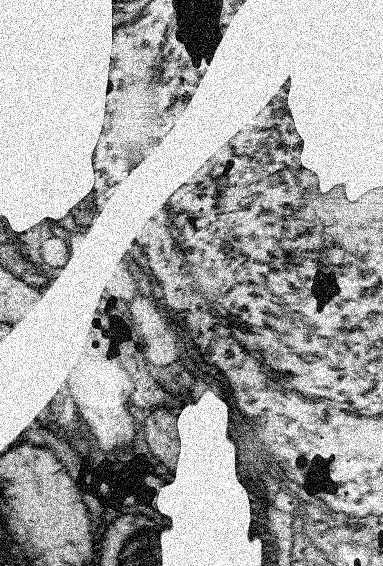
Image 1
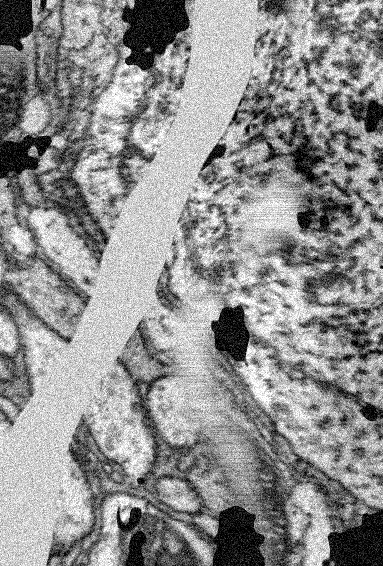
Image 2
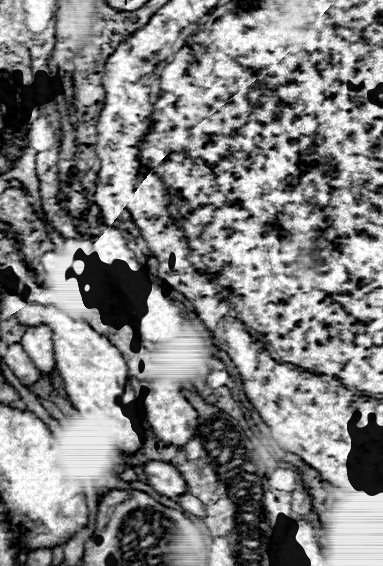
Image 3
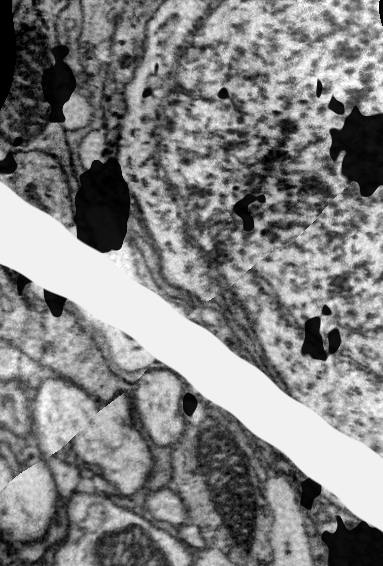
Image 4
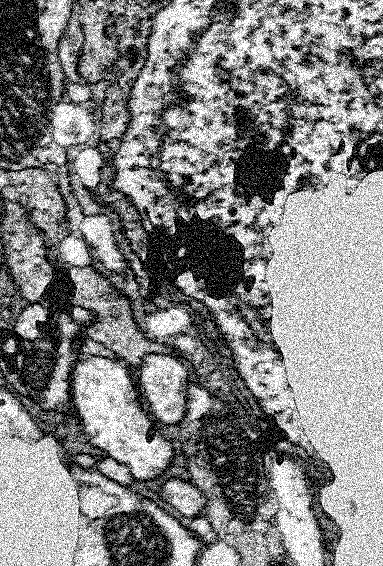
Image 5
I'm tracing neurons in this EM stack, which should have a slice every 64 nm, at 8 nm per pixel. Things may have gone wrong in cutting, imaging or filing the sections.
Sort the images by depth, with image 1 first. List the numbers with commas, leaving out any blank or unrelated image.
1, 3, 2, 4, 5

